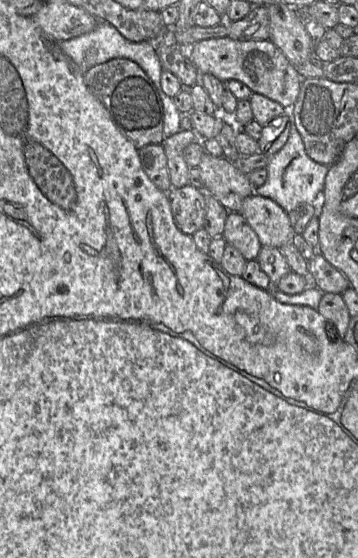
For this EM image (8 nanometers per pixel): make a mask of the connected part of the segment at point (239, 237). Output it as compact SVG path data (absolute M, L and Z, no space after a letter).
M229 212L226 218L223 238L248 260L255 260L261 250L261 243L255 231L239 212Z

